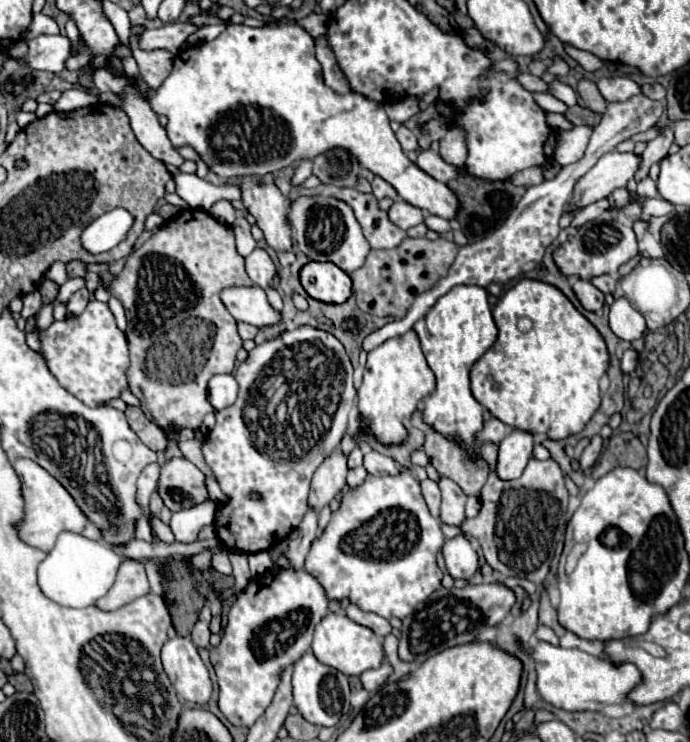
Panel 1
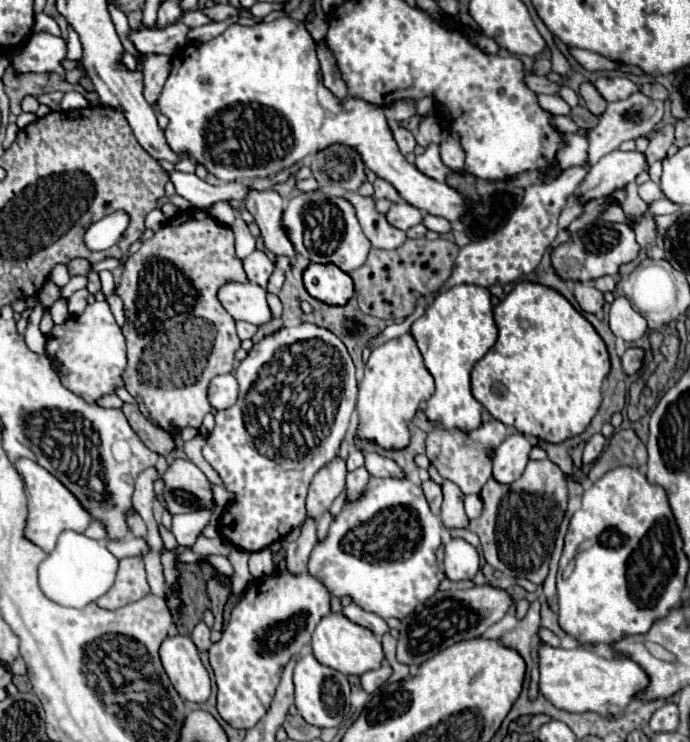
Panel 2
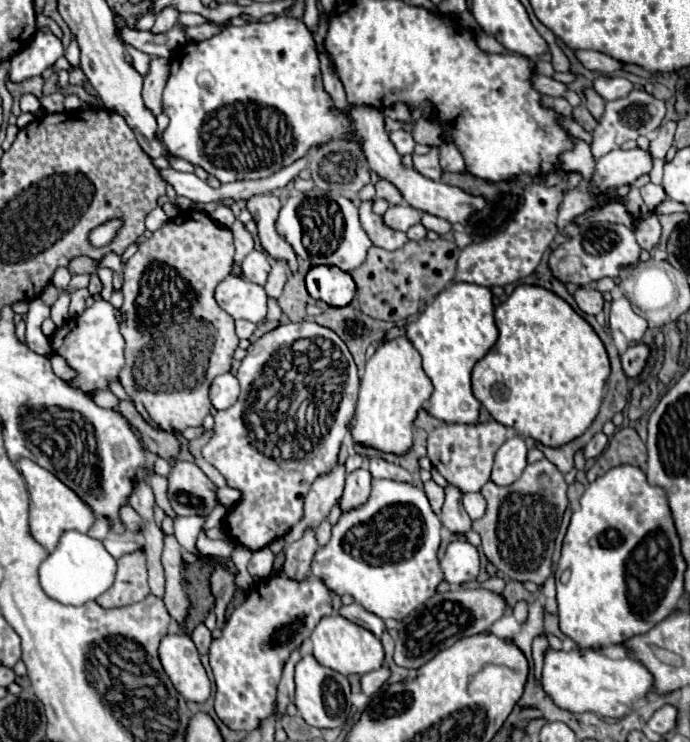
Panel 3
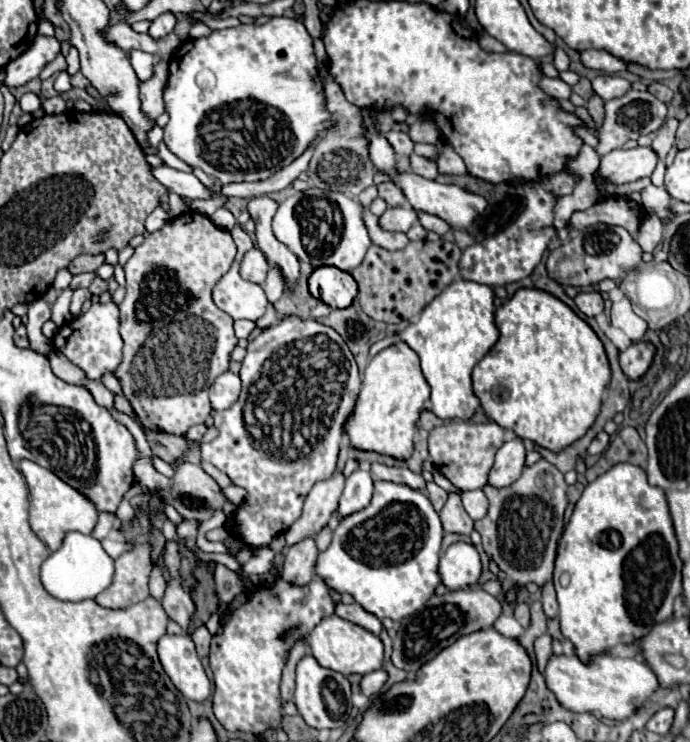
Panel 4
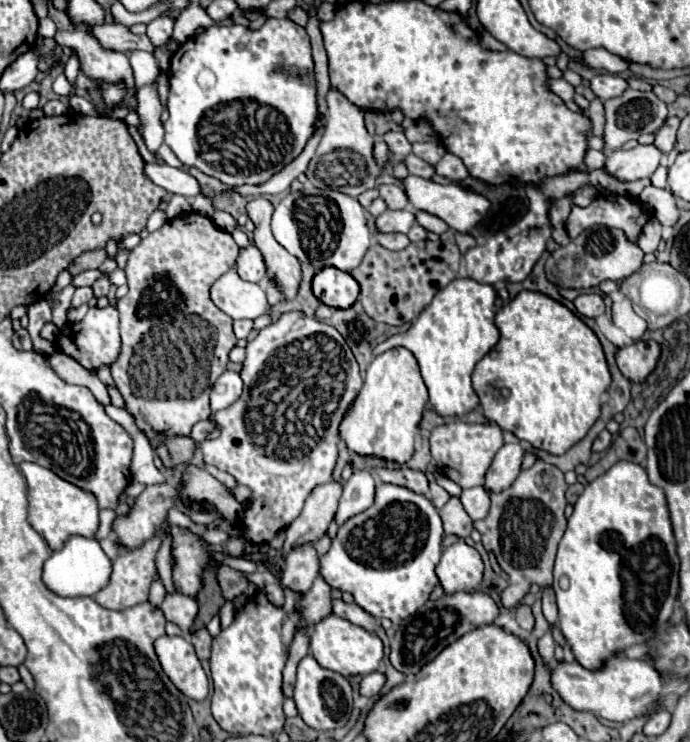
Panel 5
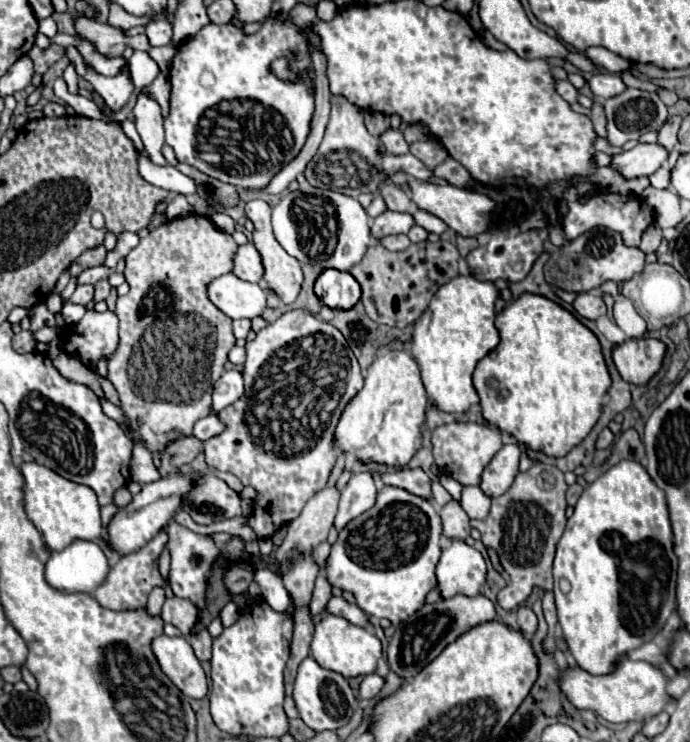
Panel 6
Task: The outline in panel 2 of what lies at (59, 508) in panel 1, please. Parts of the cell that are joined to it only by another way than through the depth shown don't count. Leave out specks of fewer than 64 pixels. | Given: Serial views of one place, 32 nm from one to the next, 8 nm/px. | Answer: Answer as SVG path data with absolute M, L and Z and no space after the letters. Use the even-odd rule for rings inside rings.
M20 458L16 464L18 474L24 478L26 482L26 496L28 496L28 522L26 522L26 538L32 540L34 544L38 544L42 550L52 552L52 548L56 546L56 540L60 536L60 532L64 530L74 530L74 532L84 532L90 522L94 520L92 514L78 502L78 498L68 492L68 488L64 488L64 484L60 484L60 480L56 480L48 470L44 470L42 466L38 466L34 460L28 458Z

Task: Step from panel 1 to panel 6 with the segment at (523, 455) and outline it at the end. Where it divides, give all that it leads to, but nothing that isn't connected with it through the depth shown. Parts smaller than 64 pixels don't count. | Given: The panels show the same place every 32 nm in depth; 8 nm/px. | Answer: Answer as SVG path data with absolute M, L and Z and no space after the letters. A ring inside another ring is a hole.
M518 444L502 446L498 454L490 460L488 468L484 468L480 476L480 488L488 498L502 496L510 488L512 480L518 474L518 460L520 460Z

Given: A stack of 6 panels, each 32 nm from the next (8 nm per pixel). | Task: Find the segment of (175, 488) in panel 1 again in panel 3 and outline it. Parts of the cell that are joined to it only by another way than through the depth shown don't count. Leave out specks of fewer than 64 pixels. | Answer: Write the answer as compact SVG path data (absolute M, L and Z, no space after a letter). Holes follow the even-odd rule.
M178 460L168 482L168 500L178 516L206 518L220 504L216 484L192 462Z

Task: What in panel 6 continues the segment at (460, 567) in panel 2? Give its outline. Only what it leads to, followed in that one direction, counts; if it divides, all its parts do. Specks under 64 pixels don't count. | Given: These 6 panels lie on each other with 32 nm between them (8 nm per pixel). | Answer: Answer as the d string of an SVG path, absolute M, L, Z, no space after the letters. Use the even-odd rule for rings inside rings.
M454 540L452 546L442 550L440 562L436 566L436 576L438 576L438 590L442 598L452 598L456 594L478 596L486 582L486 560L478 550L468 546L464 540Z

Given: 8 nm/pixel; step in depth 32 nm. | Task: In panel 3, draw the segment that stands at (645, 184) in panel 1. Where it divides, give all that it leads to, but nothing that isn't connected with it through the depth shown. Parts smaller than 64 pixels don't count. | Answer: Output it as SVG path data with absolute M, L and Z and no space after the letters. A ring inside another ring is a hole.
M652 182L646 184L644 188L640 188L640 194L642 194L642 200L644 200L648 212L656 212L656 208L658 208L664 200L668 200L664 188L662 188L662 186L656 186L656 184L652 184Z

